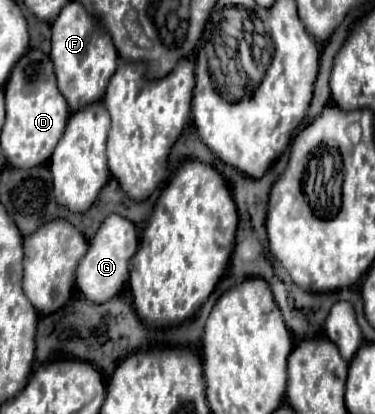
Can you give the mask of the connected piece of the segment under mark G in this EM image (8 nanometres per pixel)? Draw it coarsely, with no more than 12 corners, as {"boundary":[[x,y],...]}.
{"boundary":[[110,214],[78,264],[90,302],[120,294],[138,250],[138,230]]}

